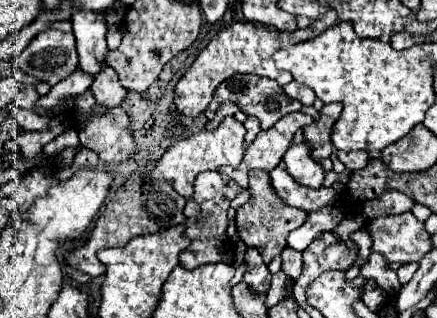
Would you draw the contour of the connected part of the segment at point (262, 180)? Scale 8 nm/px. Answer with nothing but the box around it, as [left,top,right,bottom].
[236,170,308,264]

